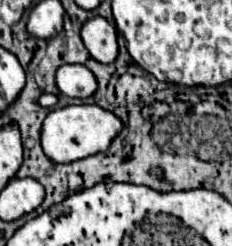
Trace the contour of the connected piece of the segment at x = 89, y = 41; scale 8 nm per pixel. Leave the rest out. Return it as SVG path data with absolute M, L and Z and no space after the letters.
M94 16L88 22L84 22L82 40L94 60L98 60L102 64L110 64L116 60L116 56L118 56L116 30L106 18Z

